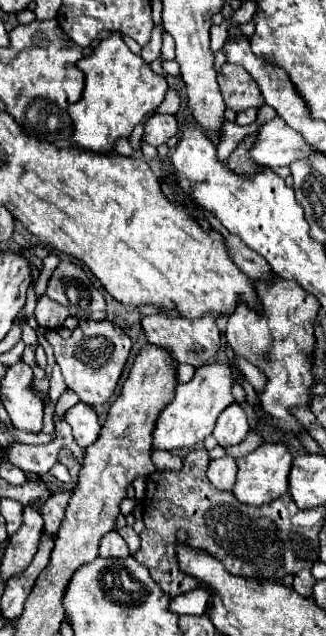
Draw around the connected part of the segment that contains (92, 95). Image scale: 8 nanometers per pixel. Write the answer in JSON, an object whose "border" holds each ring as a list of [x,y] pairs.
{"border":[[[120,36],[100,40],[92,54],[78,62],[78,68],[86,76],[86,88],[82,100],[68,108],[74,122],[72,140],[92,152],[110,152],[118,138],[130,136],[138,122],[156,112],[168,90],[166,78],[156,74],[142,56],[132,54]]]}

